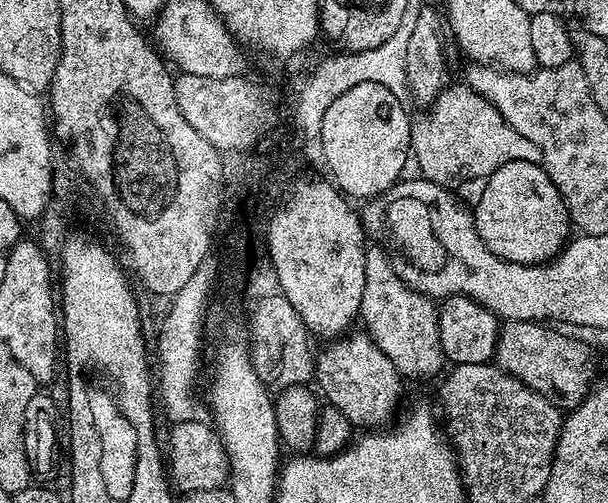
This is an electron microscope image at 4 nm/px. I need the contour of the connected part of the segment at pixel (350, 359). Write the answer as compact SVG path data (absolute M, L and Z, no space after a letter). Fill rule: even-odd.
M355 332L328 340L324 344L327 346L318 350L313 381L322 400L337 407L356 430L375 431L386 426L386 421L398 411L405 381L366 332Z

